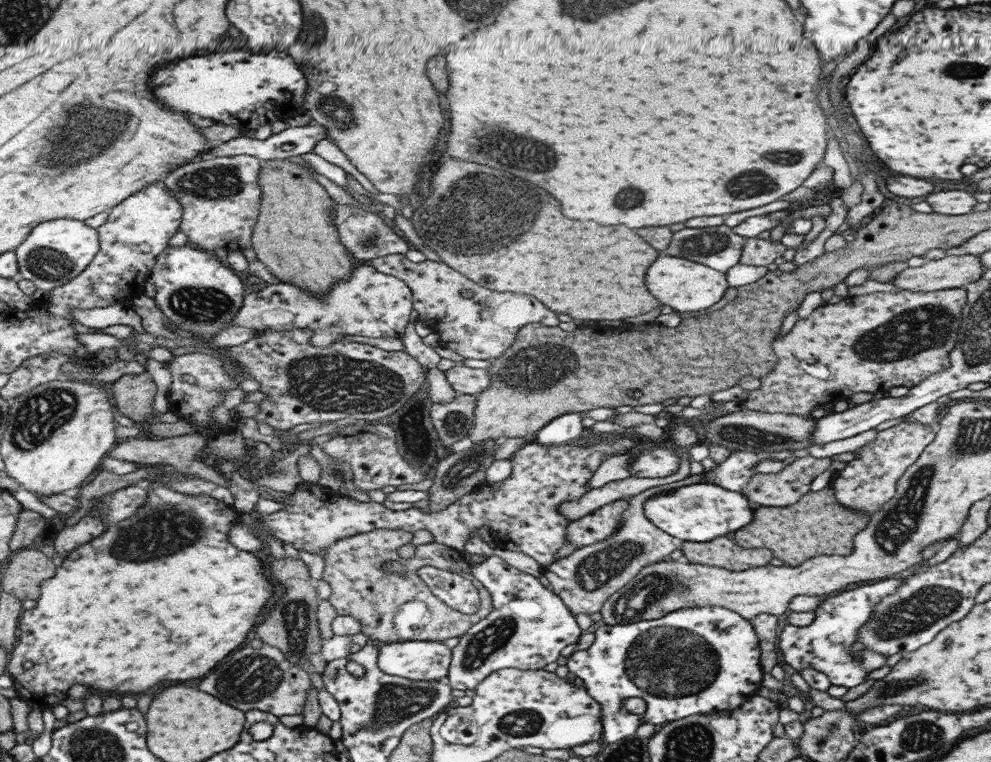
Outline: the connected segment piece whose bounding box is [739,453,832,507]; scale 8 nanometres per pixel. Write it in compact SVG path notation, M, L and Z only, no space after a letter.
M799 453L790 461L785 463L783 470L776 474L757 474L743 486L741 493L747 500L756 502L759 507L783 507L795 504L807 491L813 478L827 470L831 466L830 458L812 458L811 456Z

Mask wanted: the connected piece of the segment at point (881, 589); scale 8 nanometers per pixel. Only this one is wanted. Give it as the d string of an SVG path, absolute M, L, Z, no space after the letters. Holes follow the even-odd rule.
M903 577L881 579L881 581L869 585L860 585L851 590L842 591L837 595L827 597L818 605L811 624L807 626L786 624L776 642L785 664L797 672L805 668L822 672L831 684L844 689L865 682L865 678L871 670L885 666L886 657L863 647L857 641L859 628L869 620L871 611L875 609L875 606L878 606L883 598L893 594L903 584L903 580ZM851 648L855 648L855 652L859 652L859 657L853 658Z

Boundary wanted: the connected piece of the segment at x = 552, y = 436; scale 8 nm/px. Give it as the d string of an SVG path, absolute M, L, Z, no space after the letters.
M578 412L563 413L547 422L532 435L532 441L539 444L559 444L577 439L582 433L582 415Z

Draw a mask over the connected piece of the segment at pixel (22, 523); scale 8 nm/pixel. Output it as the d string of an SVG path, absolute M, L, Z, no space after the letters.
M21 509L17 515L15 530L9 539L10 555L36 545L46 525L47 520L37 512Z

